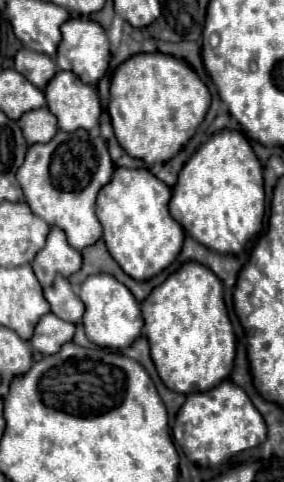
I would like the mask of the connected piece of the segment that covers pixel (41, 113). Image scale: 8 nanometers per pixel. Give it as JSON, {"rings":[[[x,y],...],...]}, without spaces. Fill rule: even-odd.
{"rings":[[[48,107],[24,113],[20,117],[18,125],[22,125],[22,133],[26,133],[28,145],[46,143],[46,141],[50,141],[58,133],[56,117],[50,113]]]}

